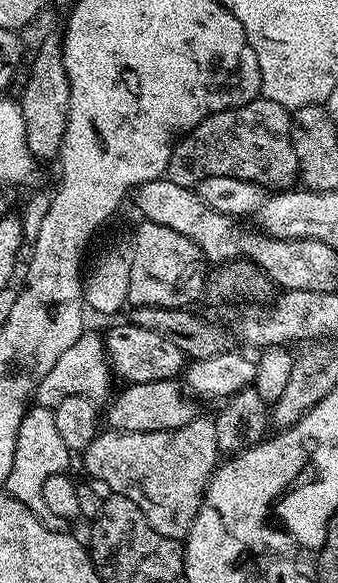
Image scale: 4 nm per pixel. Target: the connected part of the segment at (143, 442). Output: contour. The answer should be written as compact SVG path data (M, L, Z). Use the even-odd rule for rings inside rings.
M199 417L175 431L128 433L106 429L90 442L86 451L81 452L80 459L86 466L87 473L94 479L103 479L113 494L128 497L128 501L136 501L156 533L182 541L190 532L192 521L202 507L206 486L210 484L210 477L220 462L220 452L216 445L216 425L213 418Z

